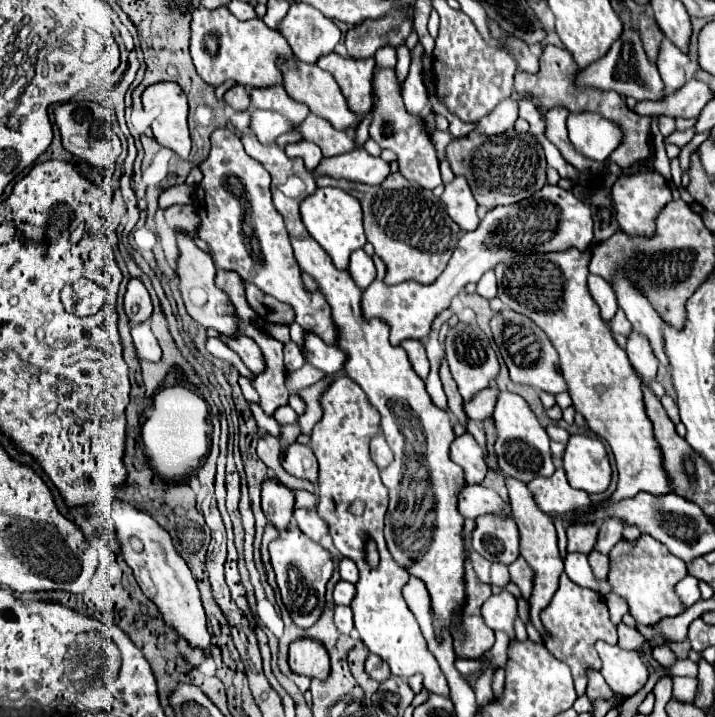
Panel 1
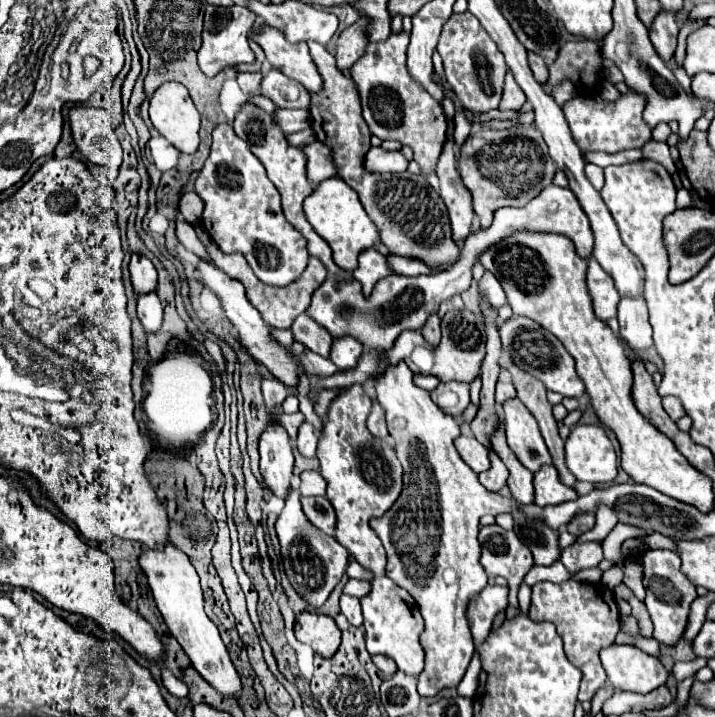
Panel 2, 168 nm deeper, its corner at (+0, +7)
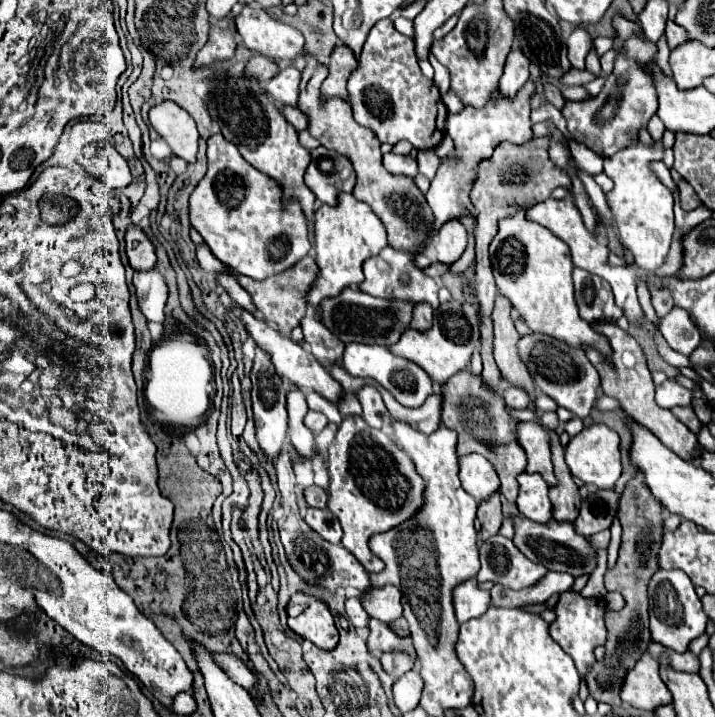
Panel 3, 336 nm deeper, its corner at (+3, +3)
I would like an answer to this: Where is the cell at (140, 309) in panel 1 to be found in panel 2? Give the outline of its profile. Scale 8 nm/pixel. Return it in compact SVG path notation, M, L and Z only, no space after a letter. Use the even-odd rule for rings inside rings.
M132 253L130 259L130 275L132 275L132 283L136 293L140 293L142 289L154 289L156 287L156 267L152 265L152 261L144 255Z

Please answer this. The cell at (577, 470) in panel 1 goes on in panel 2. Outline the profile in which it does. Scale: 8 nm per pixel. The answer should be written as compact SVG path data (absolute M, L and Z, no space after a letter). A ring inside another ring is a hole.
M576 425L566 439L566 465L578 481L612 483L618 475L616 451L602 425Z

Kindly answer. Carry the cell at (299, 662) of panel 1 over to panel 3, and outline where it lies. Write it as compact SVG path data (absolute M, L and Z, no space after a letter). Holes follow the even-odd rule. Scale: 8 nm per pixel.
M311 599L305 604L289 604L287 613L289 616L289 627L293 633L299 637L311 641L319 649L331 649L339 641L339 633L333 623L333 615L327 609L325 603ZM307 607L307 609L305 609ZM311 607L323 607L323 623L321 623L321 613L319 609L313 613ZM297 616L297 617L296 617Z

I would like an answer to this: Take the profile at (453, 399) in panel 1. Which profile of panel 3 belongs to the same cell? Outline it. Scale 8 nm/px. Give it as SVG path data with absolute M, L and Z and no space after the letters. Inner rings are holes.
M417 303L411 327L415 331L427 331L427 329L431 329L431 325L433 325L433 309L431 309L431 305Z

